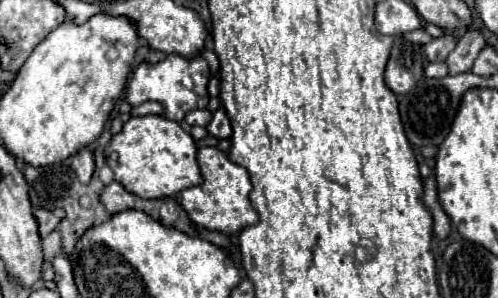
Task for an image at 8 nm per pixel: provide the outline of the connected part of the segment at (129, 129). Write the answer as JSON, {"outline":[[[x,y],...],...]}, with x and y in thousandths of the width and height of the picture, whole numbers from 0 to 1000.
{"outline":[[[313,383],[261,396],[245,436],[225,456],[213,497],[213,550],[225,564],[229,604],[281,664],[353,658],[369,631],[406,611],[390,463],[357,409]]]}

